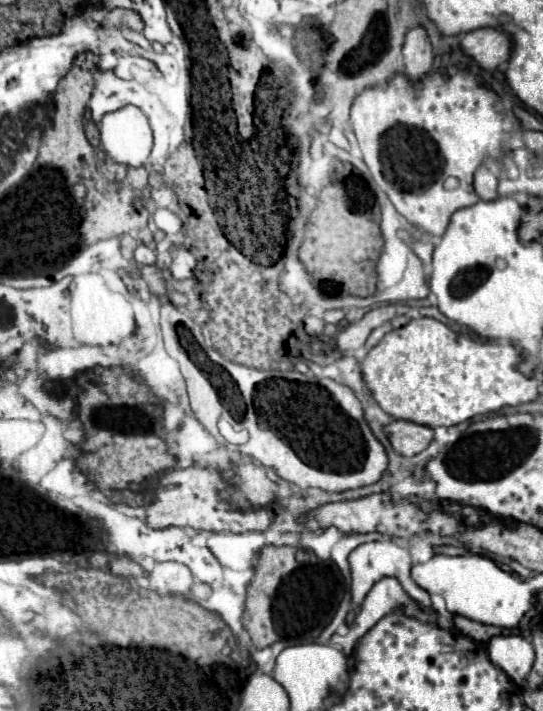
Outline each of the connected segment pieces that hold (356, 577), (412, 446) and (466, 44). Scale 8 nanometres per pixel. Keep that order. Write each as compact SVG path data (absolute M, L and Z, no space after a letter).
M375 541L375 543L363 543L359 545L355 551L351 551L349 555L349 567L351 567L351 601L353 605L361 605L365 595L371 591L371 587L383 579L383 577L395 577L399 579L399 583L403 585L405 593L415 599L421 607L429 609L431 607L431 599L429 593L425 589L421 589L413 579L411 579L411 555L405 547L393 543L393 541Z
M393 421L385 427L385 433L399 455L413 457L429 447L433 441L433 429L411 421Z
M475 29L461 35L461 53L471 57L481 69L489 71L505 63L511 55L511 39L497 29Z

